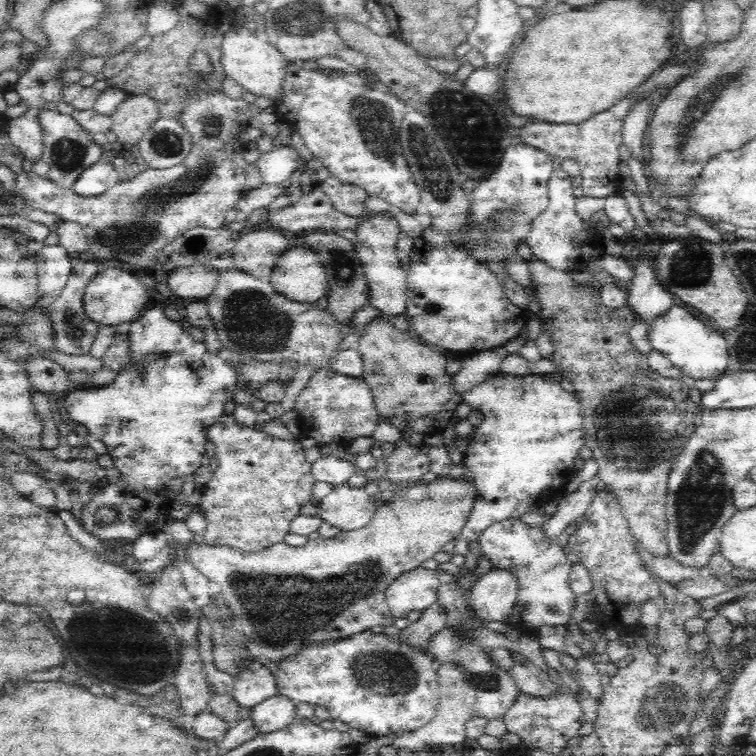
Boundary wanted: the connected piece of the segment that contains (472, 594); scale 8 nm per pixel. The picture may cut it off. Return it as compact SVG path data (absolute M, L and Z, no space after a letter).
M493 568L468 583L468 603L477 619L503 622L512 612L519 590L517 575Z

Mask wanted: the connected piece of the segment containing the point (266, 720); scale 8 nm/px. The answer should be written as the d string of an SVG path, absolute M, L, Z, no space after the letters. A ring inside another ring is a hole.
M276 693L253 707L251 717L260 733L283 729L297 717L296 703L290 697Z

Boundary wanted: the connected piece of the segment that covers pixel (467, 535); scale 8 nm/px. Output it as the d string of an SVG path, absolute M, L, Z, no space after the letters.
M498 372L466 392L462 400L468 402L472 409L482 412L484 417L472 434L463 460L467 468L464 477L470 479L478 489L478 498L461 533L462 540L472 545L480 544L484 530L488 530L492 524L539 512L546 500L560 495L562 485L575 473L573 465L578 450L585 446L582 442L583 414L581 404L572 391L564 391L558 381L550 381L546 375L539 374L518 376Z

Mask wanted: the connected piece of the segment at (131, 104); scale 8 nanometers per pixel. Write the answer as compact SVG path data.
M132 95L111 114L113 121L111 132L116 135L117 142L123 145L137 146L146 132L152 129L154 123L159 120L159 106L145 95Z

